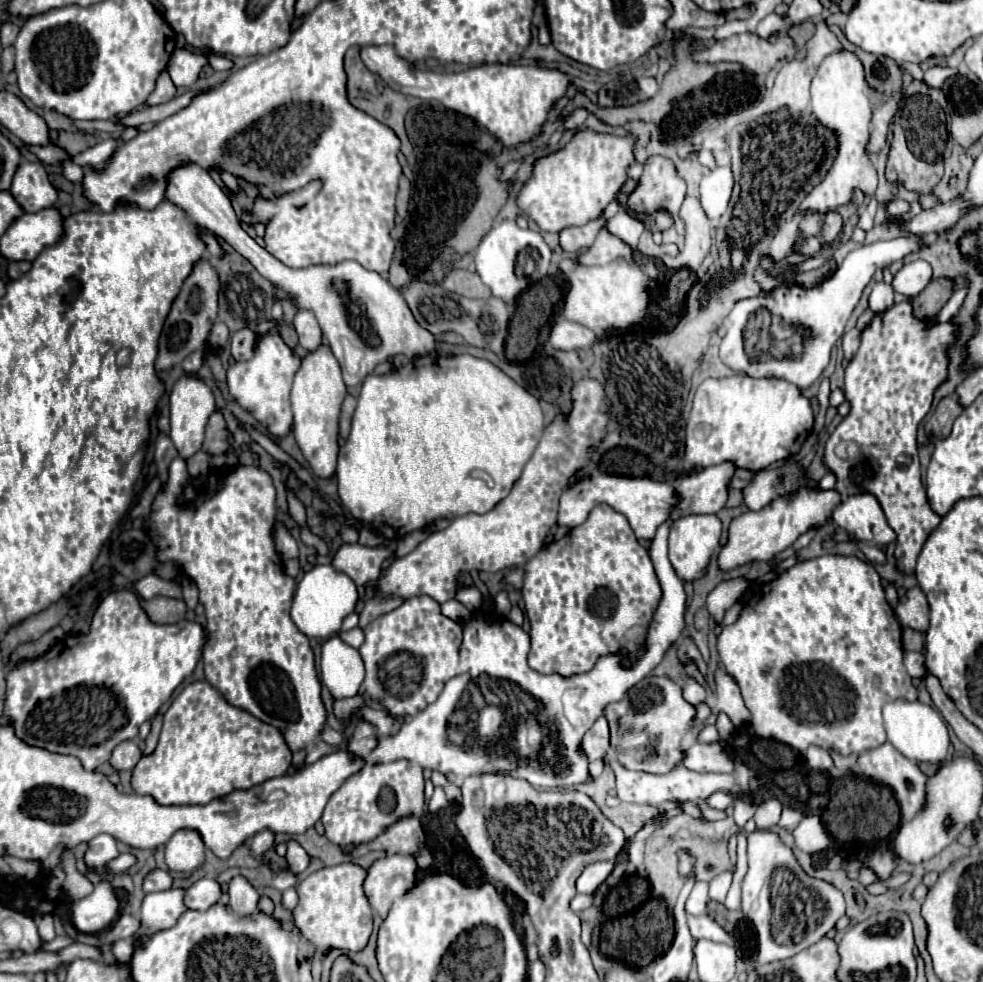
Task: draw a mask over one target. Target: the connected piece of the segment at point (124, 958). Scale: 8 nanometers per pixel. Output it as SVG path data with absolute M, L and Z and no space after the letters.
M130 938L118 940L112 946L112 952L114 952L114 956L116 956L118 962L128 962L132 958L132 950L134 950L134 946L132 946L132 940Z

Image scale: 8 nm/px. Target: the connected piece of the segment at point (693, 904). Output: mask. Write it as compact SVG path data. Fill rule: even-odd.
M696 882L686 900L686 912L696 916L706 914L706 902L708 902L708 882Z

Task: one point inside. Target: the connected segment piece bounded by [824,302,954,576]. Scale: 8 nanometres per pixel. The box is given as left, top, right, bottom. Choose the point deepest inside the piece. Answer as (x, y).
(890, 383)

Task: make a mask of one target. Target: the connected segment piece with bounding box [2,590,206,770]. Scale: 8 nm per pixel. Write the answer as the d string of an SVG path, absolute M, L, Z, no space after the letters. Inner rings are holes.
M116 590L116 592L110 592L96 608L94 616L92 616L92 624L90 624L90 632L88 634L82 634L82 636L72 636L72 638L64 638L60 640L58 644L54 644L46 654L34 658L34 660L20 660L16 664L14 670L8 672L6 676L6 692L4 692L4 698L2 698L2 714L4 718L8 720L10 726L14 726L16 730L16 736L20 740L24 740L26 744L30 746L36 746L36 748L44 748L48 752L54 752L54 754L66 754L66 756L76 756L82 766L86 770L96 770L100 764L104 764L112 750L124 742L124 740L132 740L138 736L138 728L142 722L150 720L158 708L172 696L172 692L194 672L194 666L202 654L202 646L204 646L204 640L206 640L206 634L202 630L200 624L196 622L190 622L190 620L180 620L178 624L154 624L150 622L150 618L146 616L146 612L142 610L138 598L134 592L130 590Z

